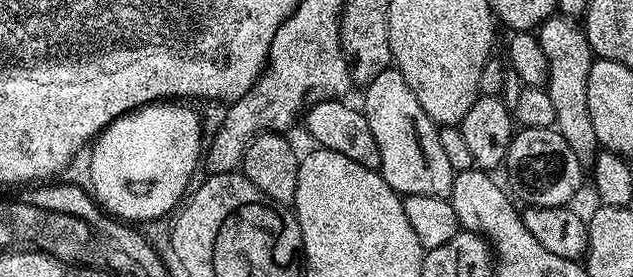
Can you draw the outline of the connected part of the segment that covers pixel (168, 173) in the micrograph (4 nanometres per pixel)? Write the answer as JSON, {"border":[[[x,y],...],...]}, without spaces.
{"border":[[[189,103],[145,104],[142,108],[136,108],[132,112],[126,112],[120,118],[116,118],[104,131],[98,133],[90,148],[91,184],[89,191],[94,200],[110,216],[123,222],[158,220],[161,216],[168,215],[167,217],[169,217],[183,203],[184,197],[191,187],[190,179],[193,178],[194,171],[200,168],[200,153],[204,148],[202,120],[198,117],[197,110],[189,108],[186,104]]]}

